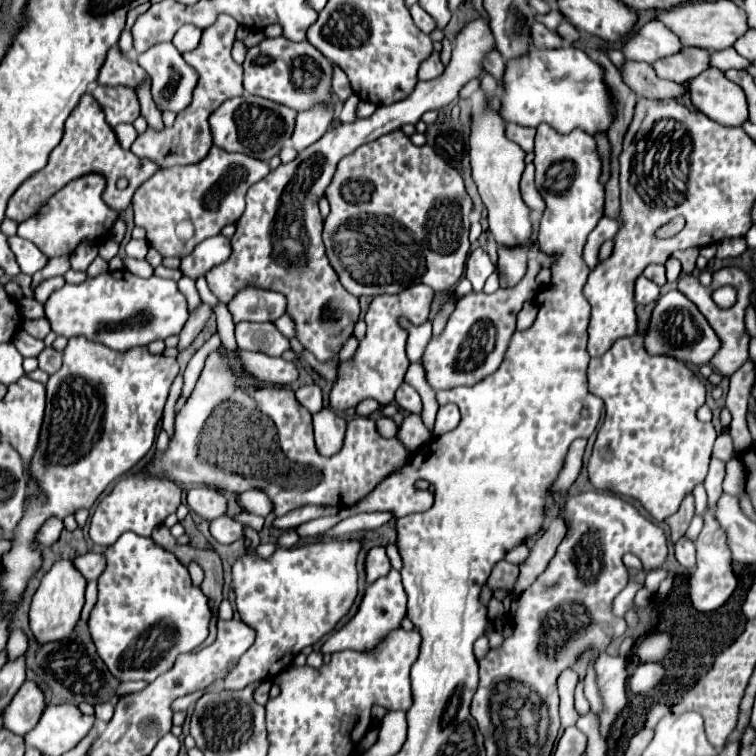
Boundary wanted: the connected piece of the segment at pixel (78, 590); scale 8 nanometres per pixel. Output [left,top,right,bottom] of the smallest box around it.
[29,560,87,642]

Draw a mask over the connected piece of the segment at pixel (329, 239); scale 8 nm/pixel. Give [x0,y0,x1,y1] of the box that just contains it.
[323,130,473,294]

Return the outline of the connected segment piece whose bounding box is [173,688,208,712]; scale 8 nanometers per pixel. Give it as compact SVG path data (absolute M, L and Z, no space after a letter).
M206 688L205 690L200 690L192 694L177 698L177 700L173 702L173 710L175 710L175 712L177 712L177 710L187 710L187 708L189 708L191 704L195 704L195 700L197 700L197 698L201 698L201 696L203 696L207 690L208 689Z

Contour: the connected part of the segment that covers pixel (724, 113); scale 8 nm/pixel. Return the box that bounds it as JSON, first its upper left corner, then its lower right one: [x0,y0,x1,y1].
[689,68,749,126]

